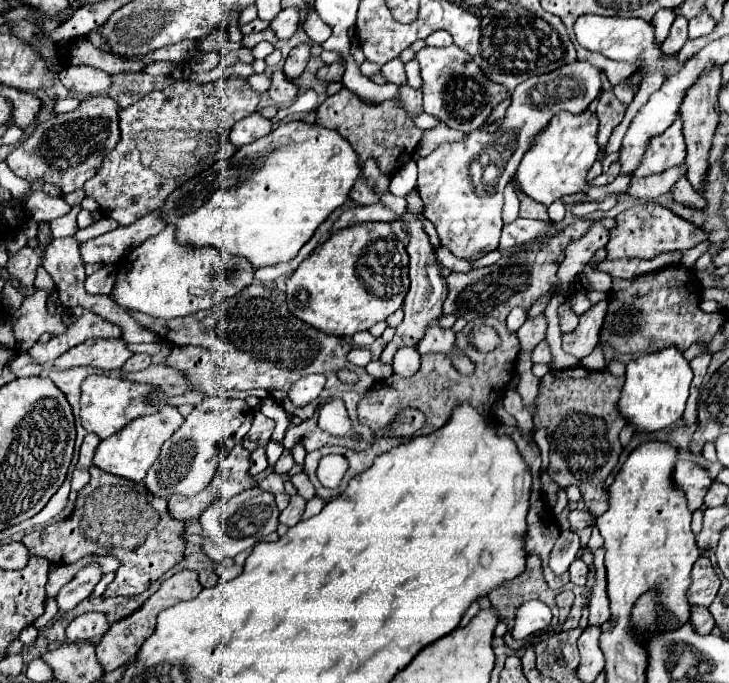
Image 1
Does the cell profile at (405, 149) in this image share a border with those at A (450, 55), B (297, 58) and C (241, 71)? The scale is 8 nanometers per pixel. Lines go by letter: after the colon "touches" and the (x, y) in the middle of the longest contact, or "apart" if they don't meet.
A: touches (422, 100)
B: apart
C: apart

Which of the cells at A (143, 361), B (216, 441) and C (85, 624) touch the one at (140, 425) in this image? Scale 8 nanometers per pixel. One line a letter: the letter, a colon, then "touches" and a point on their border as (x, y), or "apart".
A: apart
B: touches (160, 450)
C: apart

